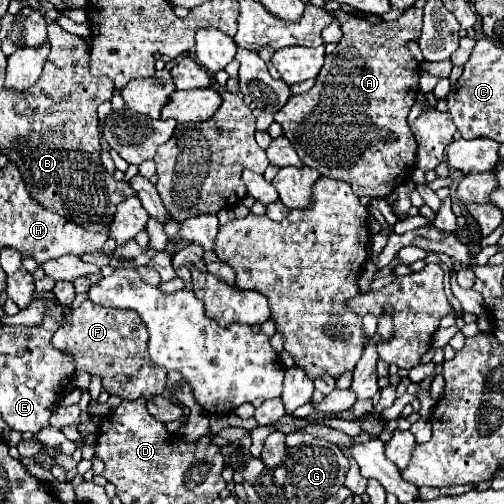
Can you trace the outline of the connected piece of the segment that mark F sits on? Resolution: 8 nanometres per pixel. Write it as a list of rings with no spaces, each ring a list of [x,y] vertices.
[[[85,300],[71,318],[71,324],[61,326],[53,334],[53,346],[59,348],[61,352],[67,352],[73,358],[73,364],[77,370],[83,370],[91,376],[99,376],[103,380],[103,388],[111,396],[119,396],[121,400],[137,400],[137,398],[155,398],[163,392],[165,388],[165,376],[167,370],[155,366],[151,358],[147,356],[147,328],[143,320],[139,320],[139,314],[135,310],[115,310],[115,308],[105,308],[99,304],[93,304],[91,300]]]

